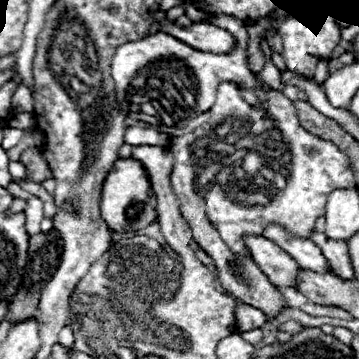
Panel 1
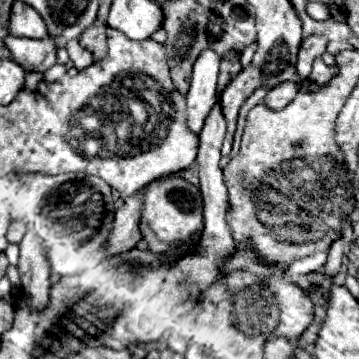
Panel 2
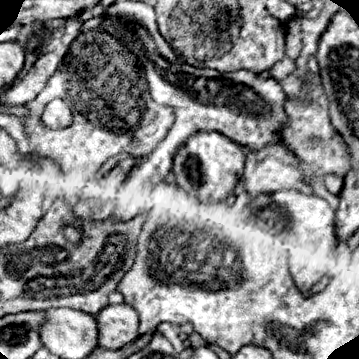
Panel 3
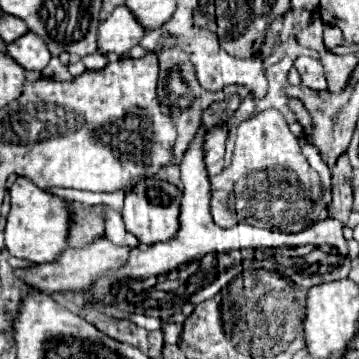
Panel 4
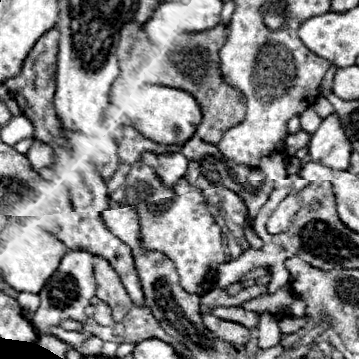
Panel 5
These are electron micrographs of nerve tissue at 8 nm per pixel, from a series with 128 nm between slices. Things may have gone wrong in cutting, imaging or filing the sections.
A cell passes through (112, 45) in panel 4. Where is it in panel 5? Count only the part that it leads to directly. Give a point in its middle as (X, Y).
(327, 145)

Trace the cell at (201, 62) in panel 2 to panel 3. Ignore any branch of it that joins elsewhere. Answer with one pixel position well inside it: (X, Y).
(239, 104)

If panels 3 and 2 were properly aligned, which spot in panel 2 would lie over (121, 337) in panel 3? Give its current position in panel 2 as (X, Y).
(116, 16)

